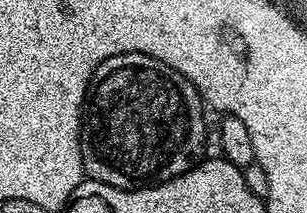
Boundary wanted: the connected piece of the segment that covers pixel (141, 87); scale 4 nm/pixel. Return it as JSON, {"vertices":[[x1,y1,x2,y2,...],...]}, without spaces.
{"vertices":[[125,52,113,56,95,70,86,92,84,119,80,129,82,166,91,180,117,188,140,188,162,184,202,163,206,155,208,125,202,117,204,101,194,83,175,68,151,56]]}

